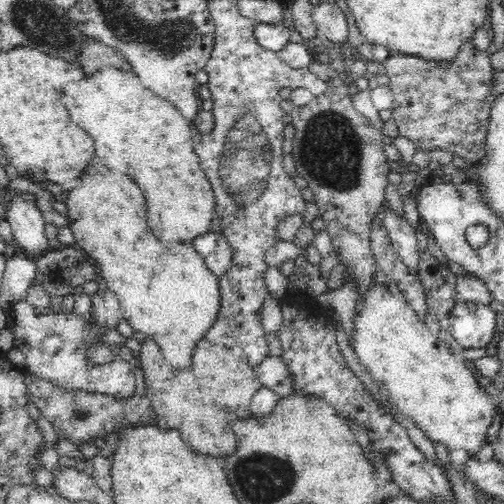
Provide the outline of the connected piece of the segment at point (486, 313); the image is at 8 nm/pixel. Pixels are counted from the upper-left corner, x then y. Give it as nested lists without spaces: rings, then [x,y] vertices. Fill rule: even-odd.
[[[460,302],[452,308],[450,315],[444,320],[444,325],[464,349],[484,349],[491,342],[494,328],[499,325],[500,321],[501,318],[489,306],[474,302]]]

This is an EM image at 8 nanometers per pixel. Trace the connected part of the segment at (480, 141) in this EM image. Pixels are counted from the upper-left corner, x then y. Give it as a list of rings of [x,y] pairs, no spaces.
[[[471,40],[462,44],[453,62],[435,62],[406,54],[388,56],[383,64],[393,92],[391,121],[394,121],[393,127],[397,127],[399,135],[411,140],[420,150],[447,150],[473,164],[481,161],[486,152],[490,109],[494,102],[494,96],[490,93],[494,74],[490,57],[490,54],[478,50]]]

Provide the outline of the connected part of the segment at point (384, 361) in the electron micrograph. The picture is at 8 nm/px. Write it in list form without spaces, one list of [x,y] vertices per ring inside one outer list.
[[[384,284],[373,285],[365,296],[365,306],[360,311],[357,307],[352,338],[357,359],[366,367],[373,381],[378,383],[381,393],[427,440],[438,442],[452,450],[464,448],[468,450],[468,454],[475,454],[480,450],[498,407],[489,394],[484,394],[486,389],[480,386],[474,374],[466,370],[464,359],[452,354],[438,339],[435,327],[420,321],[420,317],[403,298],[394,297]]]

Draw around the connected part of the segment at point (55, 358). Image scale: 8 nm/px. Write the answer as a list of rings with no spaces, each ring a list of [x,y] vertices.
[[[104,285],[92,294],[92,320],[87,321],[75,313],[54,314],[50,311],[38,312],[26,300],[14,303],[7,312],[7,327],[13,330],[14,349],[20,350],[26,360],[22,366],[37,378],[54,384],[62,391],[97,392],[108,396],[130,396],[134,392],[134,378],[114,378],[120,364],[102,364],[96,366],[89,362],[89,355],[94,344],[103,342],[102,333],[117,330],[122,316],[117,297]]]

